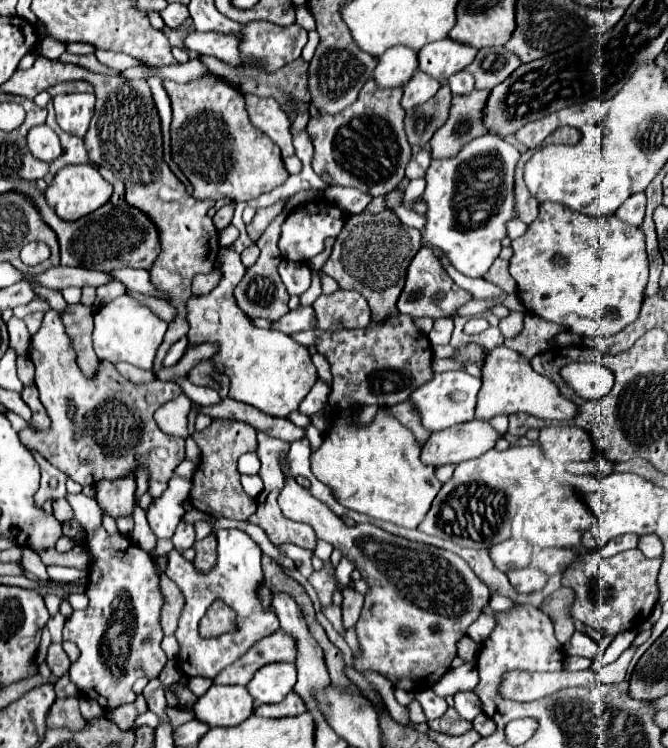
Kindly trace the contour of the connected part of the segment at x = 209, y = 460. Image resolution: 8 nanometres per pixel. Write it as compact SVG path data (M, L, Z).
M214 419L210 427L204 431L196 431L192 439L198 443L202 451L202 459L198 463L198 469L192 477L192 491L190 491L190 503L194 509L210 515L210 517L226 517L226 519L248 519L256 511L256 501L248 497L240 485L240 473L236 469L238 457L250 451L256 451L256 429L232 419Z

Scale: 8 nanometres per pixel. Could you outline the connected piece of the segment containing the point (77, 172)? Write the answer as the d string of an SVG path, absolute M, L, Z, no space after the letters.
M90 163L84 165L66 165L64 169L60 169L52 181L52 185L46 189L46 201L48 205L56 211L56 215L64 221L76 221L92 211L96 211L98 207L102 207L110 195L112 195L112 185L98 173L98 169Z

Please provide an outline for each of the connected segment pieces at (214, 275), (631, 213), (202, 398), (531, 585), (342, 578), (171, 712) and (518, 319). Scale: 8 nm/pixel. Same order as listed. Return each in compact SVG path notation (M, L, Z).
M216 263L212 273L208 273L208 275L196 275L194 277L194 281L192 281L192 295L200 297L200 295L210 293L220 283L220 279L222 279L222 271L220 271L220 265Z
M636 193L628 201L624 201L624 205L616 211L616 215L622 221L638 227L638 225L642 225L642 219L644 219L644 207L646 207L646 195Z
M176 377L176 379L172 379L174 383L178 383L180 387L182 387L182 391L184 391L184 395L188 397L188 399L192 399L192 401L196 401L198 405L216 405L218 401L222 401L222 397L218 395L218 391L216 389L212 389L212 387L196 387L196 385L192 385L186 377Z
M530 565L530 567L524 567L524 569L512 569L508 573L508 579L510 579L510 583L516 591L534 593L534 591L540 591L546 585L548 575L542 573L538 567Z
M342 557L340 563L338 563L338 567L336 567L336 579L338 579L338 583L342 583L346 587L348 581L350 581L350 573L352 571L354 571L354 565L346 557Z
M166 707L166 715L170 719L172 731L176 731L180 725L184 725L184 723L194 719L194 713L190 709L178 709L178 707Z
M510 313L506 319L500 319L500 331L506 339L520 335L524 327L524 313Z

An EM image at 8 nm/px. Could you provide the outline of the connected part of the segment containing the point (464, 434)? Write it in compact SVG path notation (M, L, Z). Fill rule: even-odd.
M468 421L466 425L454 425L442 433L432 433L422 447L420 459L426 465L458 465L466 459L480 457L490 451L500 433L488 421Z

